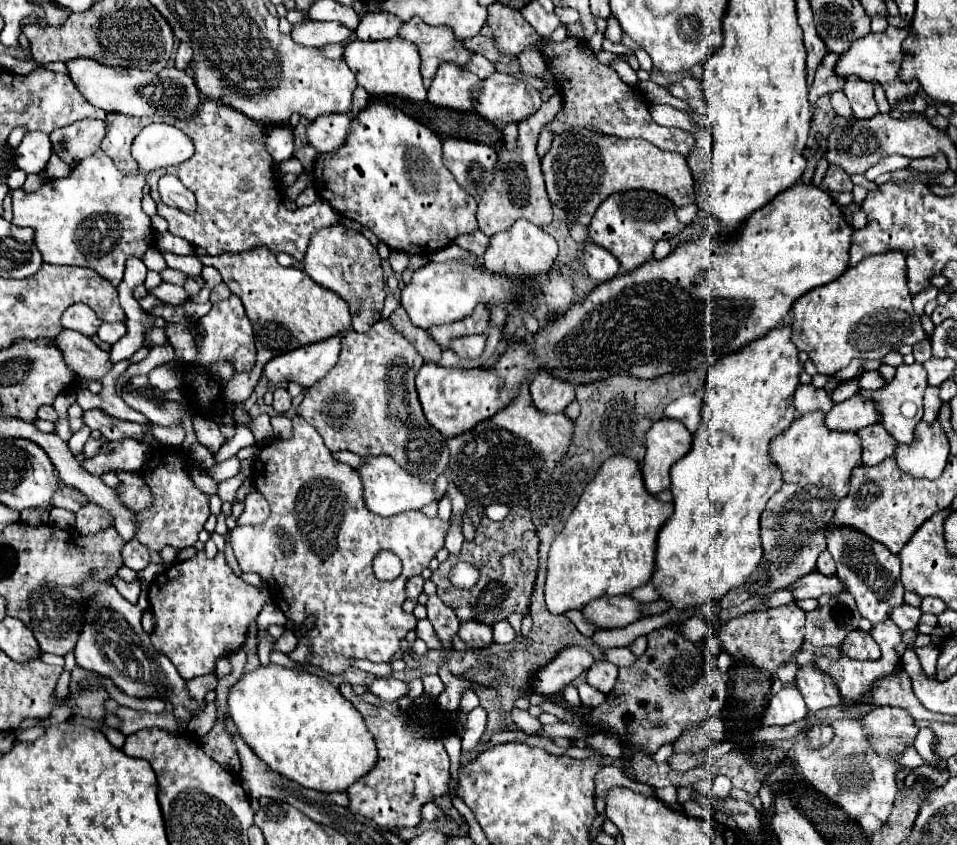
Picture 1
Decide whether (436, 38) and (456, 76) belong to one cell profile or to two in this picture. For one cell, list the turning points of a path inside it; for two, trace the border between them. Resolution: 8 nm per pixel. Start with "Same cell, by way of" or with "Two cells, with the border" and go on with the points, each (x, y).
Two cells, with the border (432, 79), (434, 78), (434, 75), (438, 72), (438, 69), (440, 68), (440, 65), (442, 65), (442, 63), (451, 63), (465, 66)

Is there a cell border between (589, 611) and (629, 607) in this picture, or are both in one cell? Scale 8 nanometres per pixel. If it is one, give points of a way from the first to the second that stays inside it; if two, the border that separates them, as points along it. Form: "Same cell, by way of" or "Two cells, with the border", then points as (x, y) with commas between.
Same cell, by way of (618, 615)

